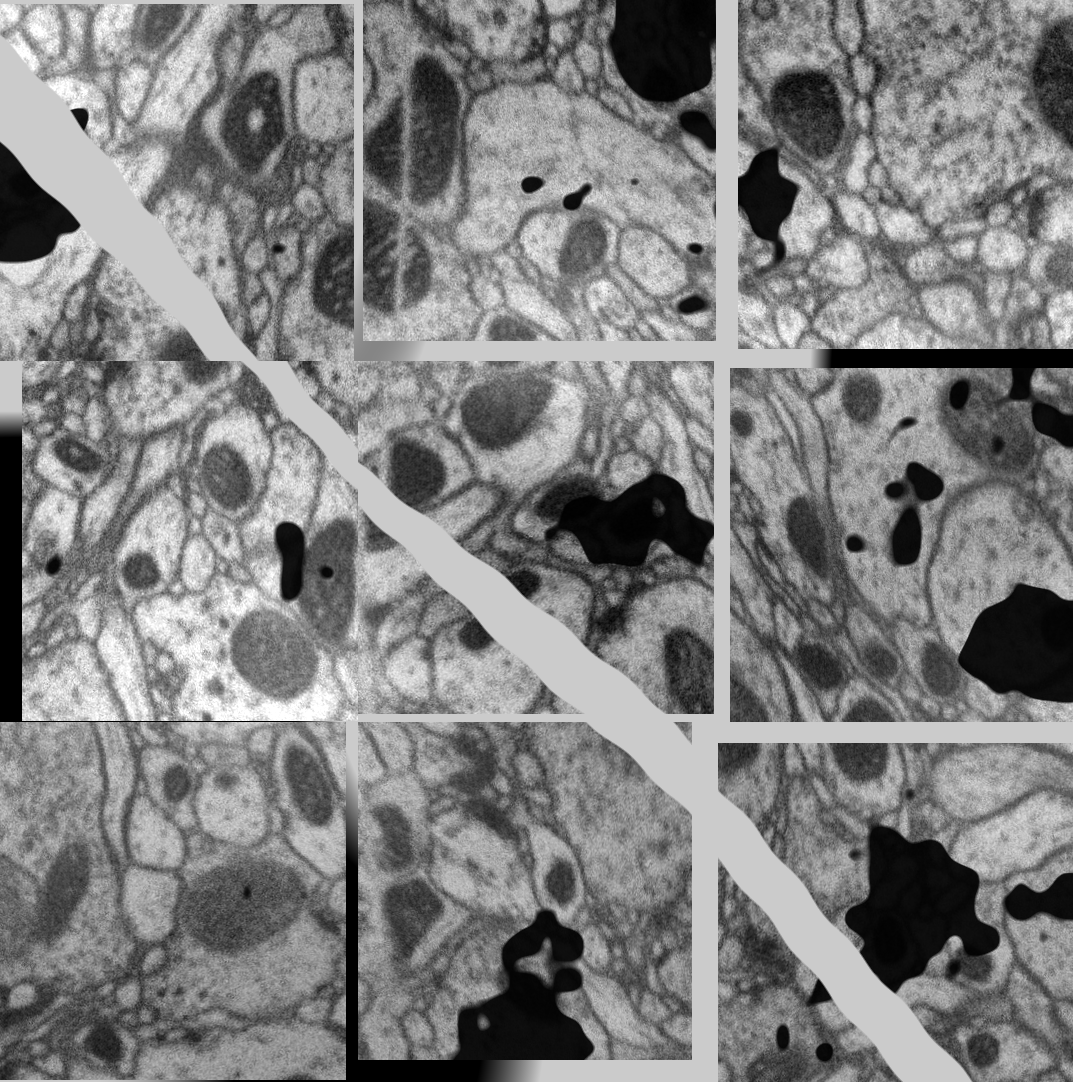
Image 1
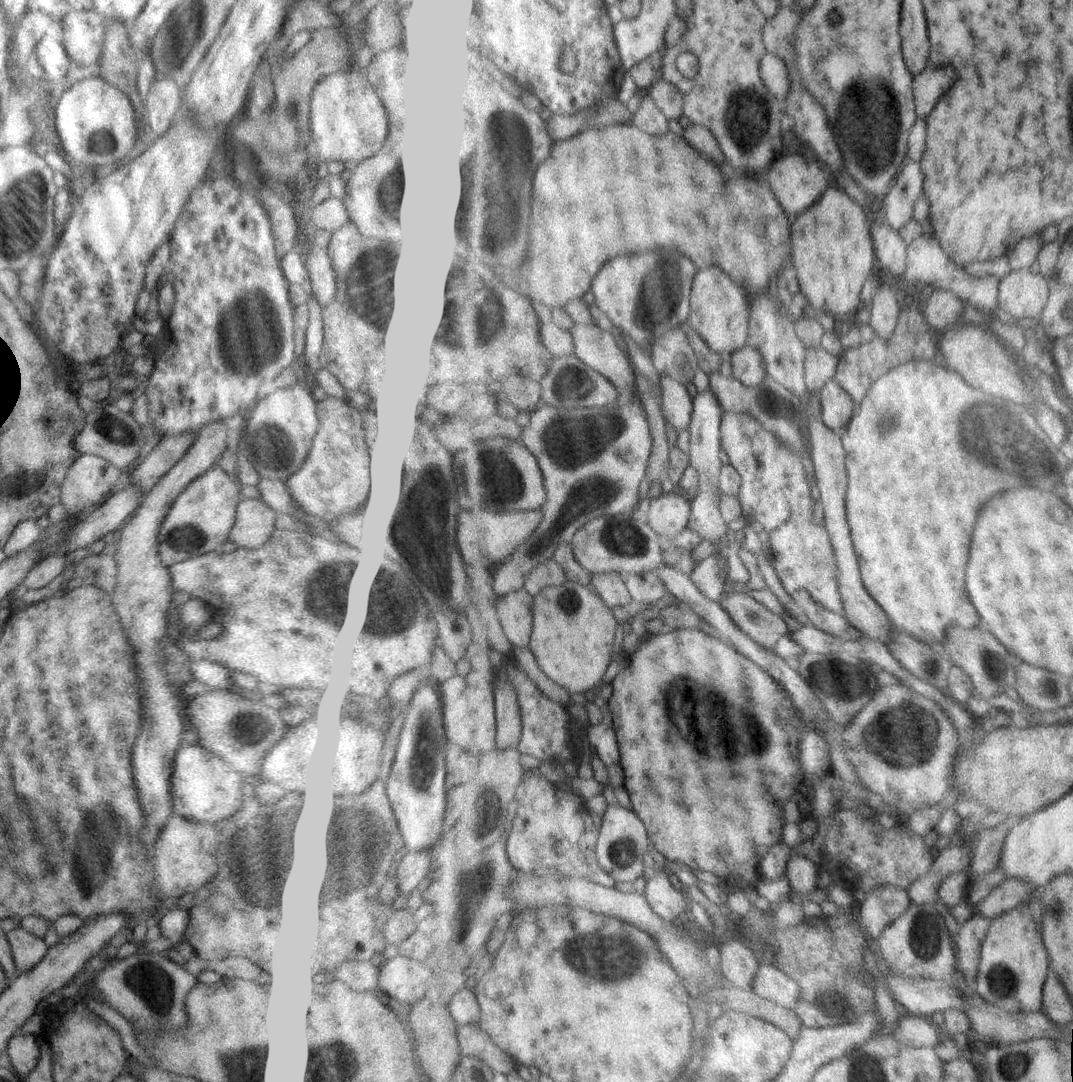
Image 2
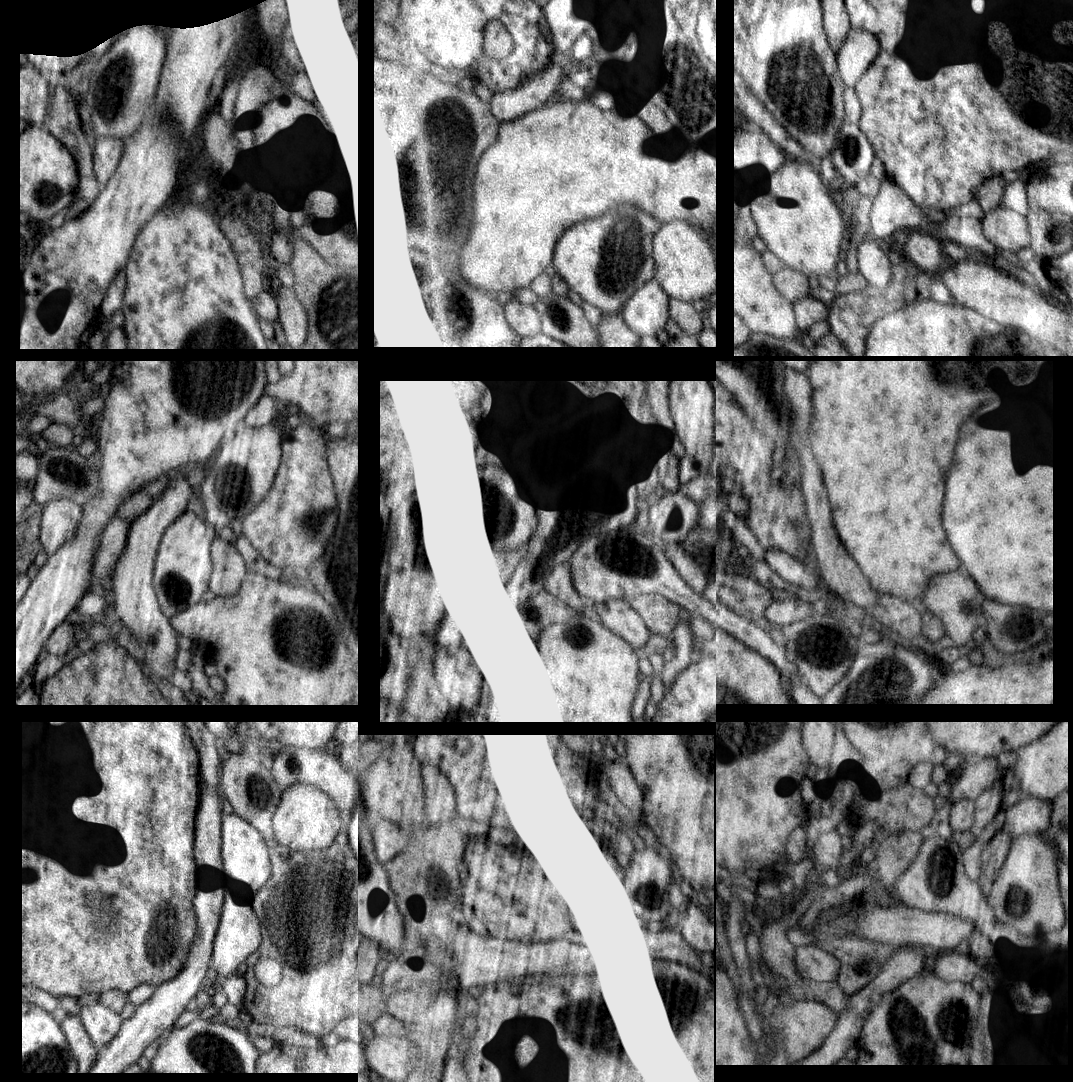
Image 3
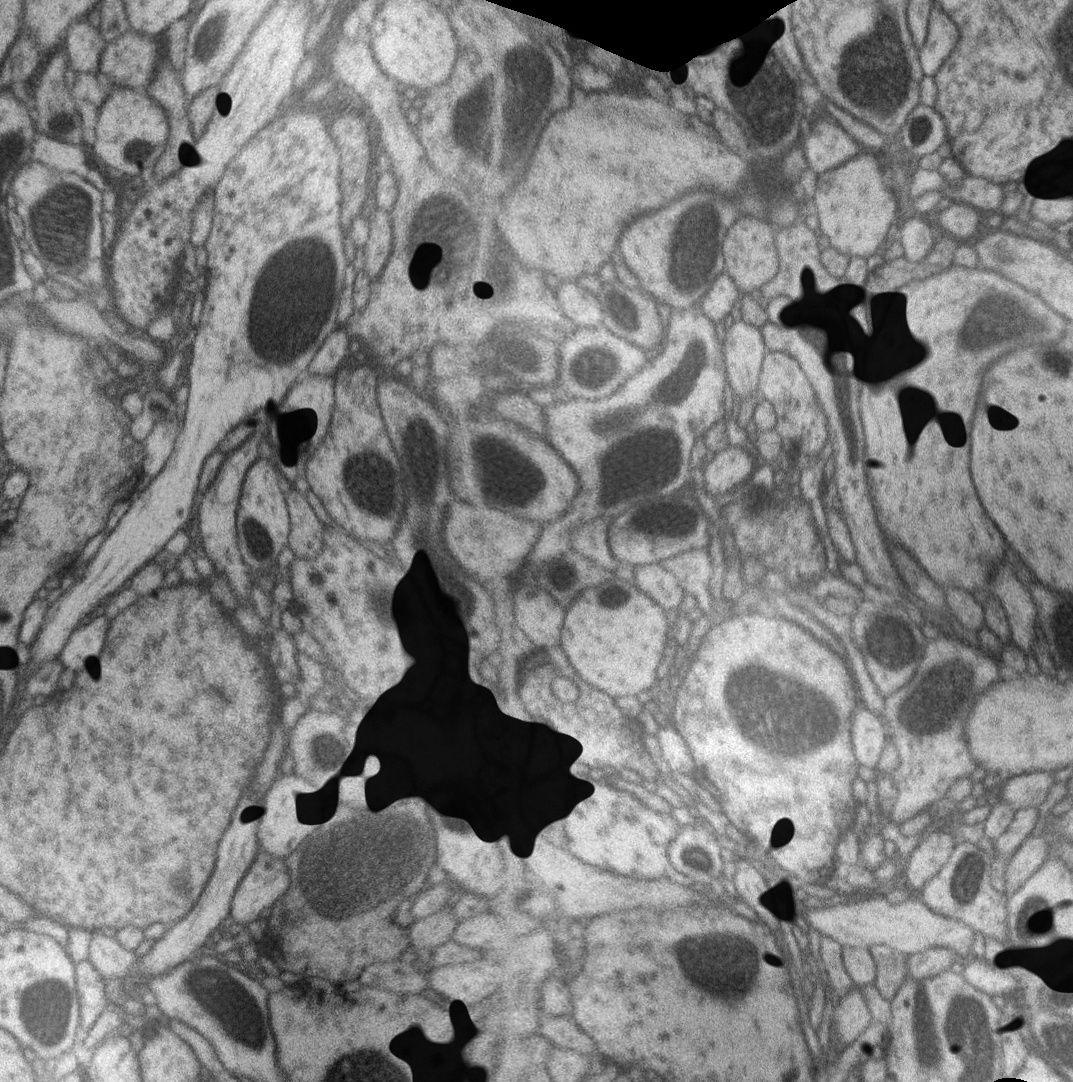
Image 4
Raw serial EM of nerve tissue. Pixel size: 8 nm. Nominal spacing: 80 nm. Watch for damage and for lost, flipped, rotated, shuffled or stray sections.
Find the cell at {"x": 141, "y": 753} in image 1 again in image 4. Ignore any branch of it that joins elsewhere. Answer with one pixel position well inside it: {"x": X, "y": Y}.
{"x": 316, "y": 742}

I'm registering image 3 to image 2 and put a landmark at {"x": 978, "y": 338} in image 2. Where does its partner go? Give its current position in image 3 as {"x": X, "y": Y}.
{"x": 975, "y": 270}

